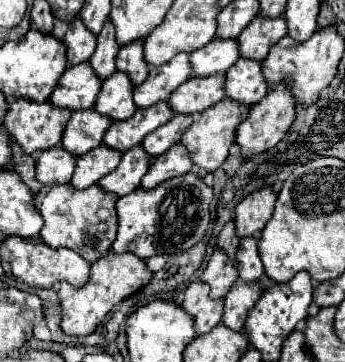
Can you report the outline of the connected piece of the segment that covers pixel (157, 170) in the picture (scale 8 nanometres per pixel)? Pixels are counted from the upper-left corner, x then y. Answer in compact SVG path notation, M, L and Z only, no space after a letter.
M176 143L164 155L156 157L150 163L148 173L142 179L142 187L152 189L162 181L182 175L182 173L188 173L192 169L194 169L194 163L192 163L192 159L188 159L188 151L184 151L182 143Z

